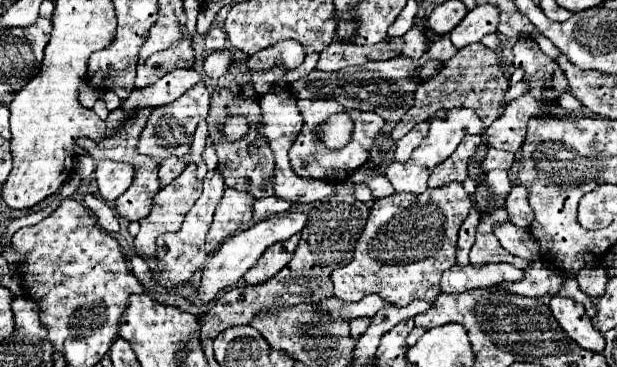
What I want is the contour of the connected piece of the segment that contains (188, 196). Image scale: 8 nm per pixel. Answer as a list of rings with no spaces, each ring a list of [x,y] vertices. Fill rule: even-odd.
[[[201,121],[197,131],[195,131],[195,135],[193,135],[193,145],[191,145],[189,163],[187,163],[185,171],[155,195],[151,213],[147,215],[147,219],[139,221],[141,223],[141,231],[135,237],[135,251],[137,251],[137,255],[141,255],[145,259],[155,259],[157,257],[157,253],[155,253],[155,239],[161,233],[167,233],[167,231],[179,231],[185,213],[191,209],[195,199],[201,195],[201,183],[203,183],[205,173],[207,173],[207,165],[205,165],[205,161],[201,157],[203,151],[205,151],[205,145],[207,145],[207,123]]]

